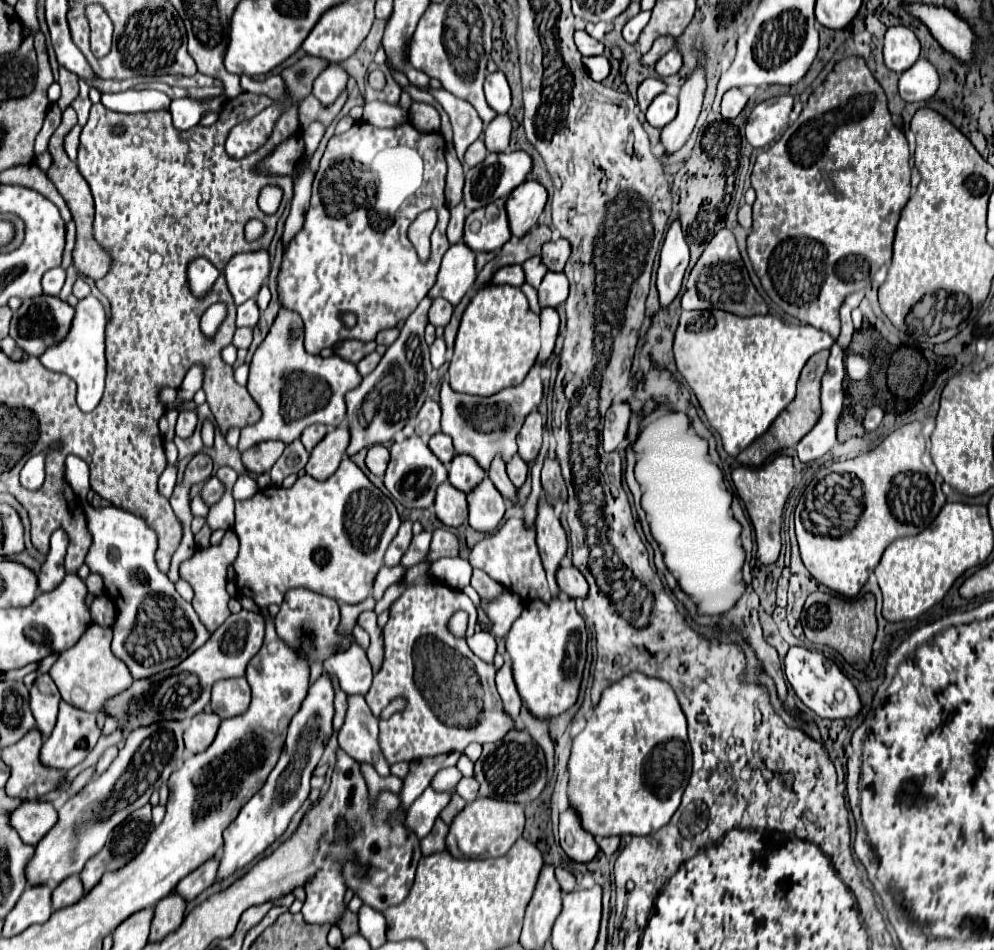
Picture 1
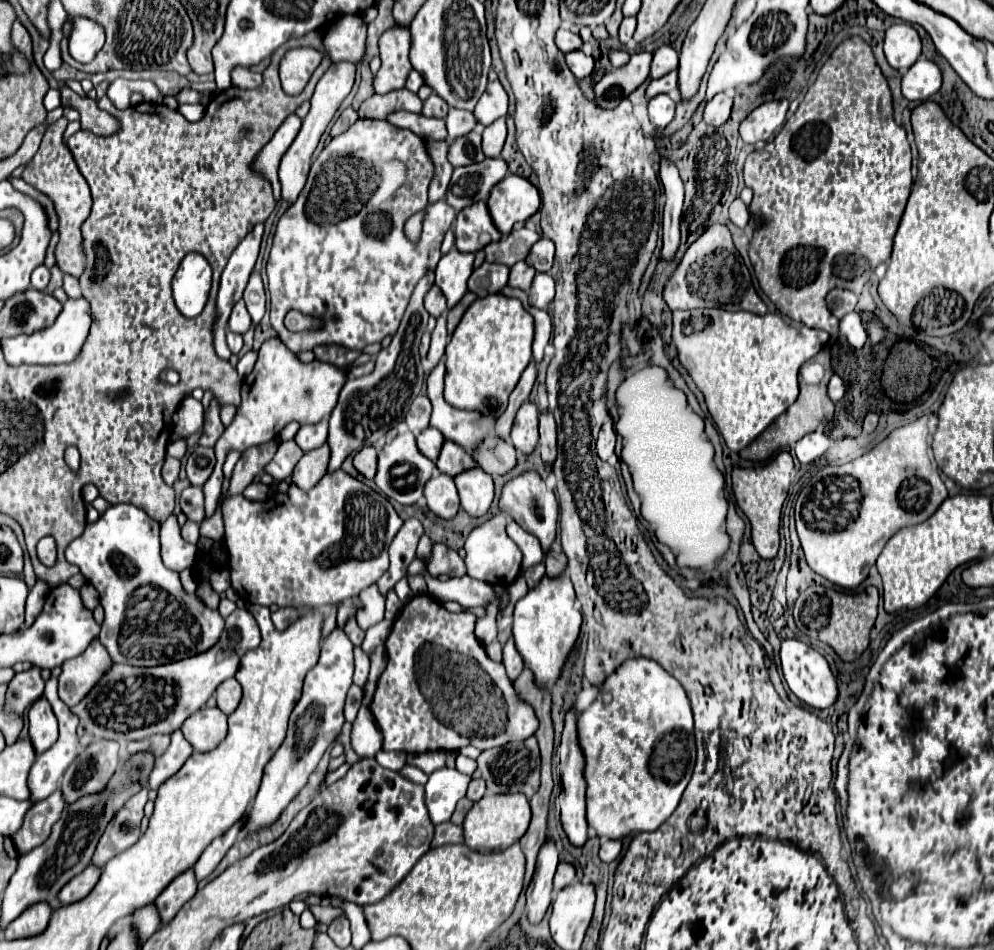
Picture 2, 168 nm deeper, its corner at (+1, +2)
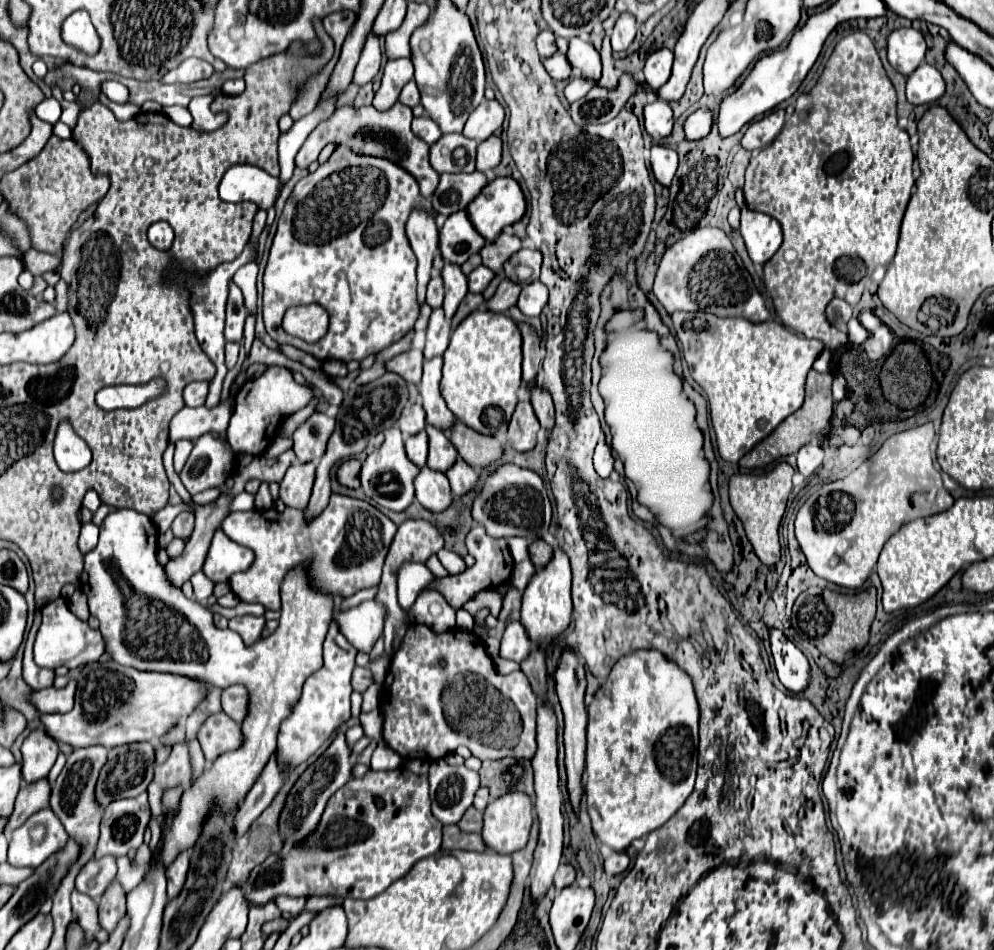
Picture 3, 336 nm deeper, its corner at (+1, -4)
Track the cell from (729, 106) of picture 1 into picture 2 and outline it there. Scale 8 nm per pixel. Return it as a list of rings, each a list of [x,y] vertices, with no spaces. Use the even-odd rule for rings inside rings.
[[[720,92],[706,104],[704,120],[712,126],[720,126],[730,118],[730,112],[732,112],[732,98],[728,98],[726,94]]]

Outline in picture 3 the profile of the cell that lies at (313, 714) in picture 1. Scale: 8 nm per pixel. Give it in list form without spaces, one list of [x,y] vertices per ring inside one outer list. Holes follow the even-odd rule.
[[[332,622],[330,630],[328,630],[328,636],[326,636],[326,640],[324,640],[324,666],[322,666],[320,670],[316,670],[312,676],[308,676],[308,678],[306,678],[304,688],[302,688],[302,694],[300,694],[300,700],[294,704],[290,718],[282,720],[282,724],[280,724],[280,732],[278,732],[278,760],[280,760],[280,764],[282,764],[282,766],[290,766],[290,768],[294,768],[294,766],[298,766],[300,762],[304,762],[310,754],[314,754],[314,752],[322,746],[322,742],[326,742],[326,740],[328,740],[328,738],[336,732],[336,728],[338,728],[338,726],[342,726],[342,724],[350,718],[350,694],[352,694],[350,676],[352,676],[352,670],[354,670],[354,658],[356,658],[356,650],[354,650],[354,646],[350,646],[350,642],[346,642],[346,638],[342,638],[342,634],[338,634],[338,628],[336,628],[336,626],[334,626],[334,622]]]

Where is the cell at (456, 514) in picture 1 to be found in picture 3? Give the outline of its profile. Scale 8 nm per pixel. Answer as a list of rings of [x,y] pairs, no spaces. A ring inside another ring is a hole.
[[[428,466],[420,468],[418,476],[414,478],[414,488],[418,502],[430,512],[442,512],[452,504],[450,484],[444,472],[430,470]]]

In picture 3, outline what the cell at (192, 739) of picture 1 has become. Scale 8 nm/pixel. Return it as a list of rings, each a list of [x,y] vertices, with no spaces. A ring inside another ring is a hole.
[[[224,712],[212,714],[198,732],[198,742],[206,760],[216,760],[220,754],[238,750],[244,744],[244,734],[238,722],[230,720]]]

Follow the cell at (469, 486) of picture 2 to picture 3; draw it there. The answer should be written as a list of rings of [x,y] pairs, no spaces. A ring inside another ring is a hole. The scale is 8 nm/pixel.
[[[458,458],[448,470],[446,470],[446,476],[450,480],[450,486],[452,486],[452,494],[454,496],[462,496],[470,490],[476,488],[476,482],[478,482],[478,474],[472,466],[468,466],[466,462],[462,462],[462,458]]]

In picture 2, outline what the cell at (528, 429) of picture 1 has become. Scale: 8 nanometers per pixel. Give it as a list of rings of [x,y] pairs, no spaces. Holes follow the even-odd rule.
[[[532,402],[520,406],[514,426],[512,426],[512,444],[518,452],[530,454],[538,444],[538,408]]]

